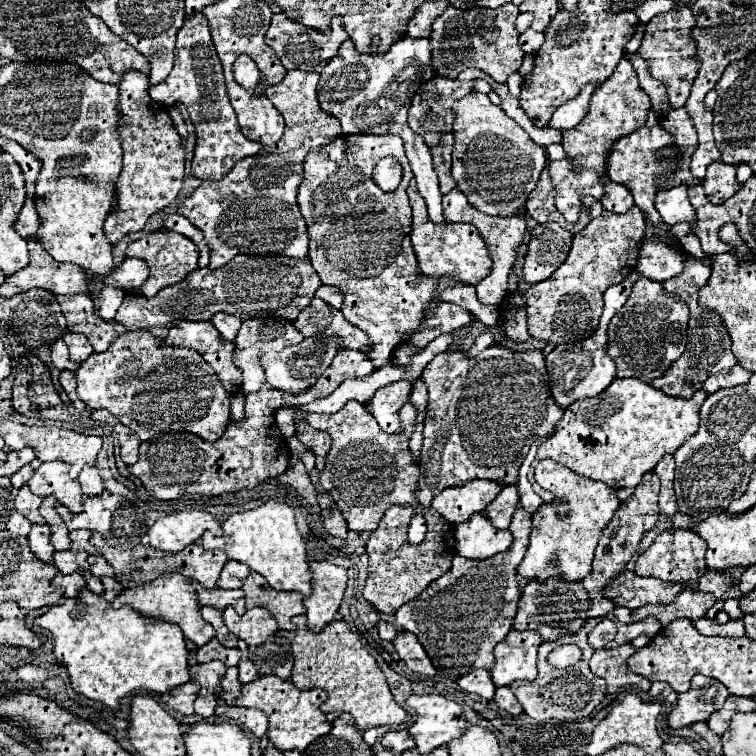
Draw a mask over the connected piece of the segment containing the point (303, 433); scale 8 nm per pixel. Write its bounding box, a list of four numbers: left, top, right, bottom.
[297,420,331,472]

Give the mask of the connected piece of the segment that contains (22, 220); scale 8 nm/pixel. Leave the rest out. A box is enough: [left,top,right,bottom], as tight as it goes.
[15,198,39,238]

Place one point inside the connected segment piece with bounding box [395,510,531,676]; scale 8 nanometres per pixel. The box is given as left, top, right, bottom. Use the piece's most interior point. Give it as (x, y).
(459, 619)

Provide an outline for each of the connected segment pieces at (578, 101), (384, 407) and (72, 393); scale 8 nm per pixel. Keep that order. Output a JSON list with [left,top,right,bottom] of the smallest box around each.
[[549,84,595,130],[367,380,411,432],[59,370,85,410]]

